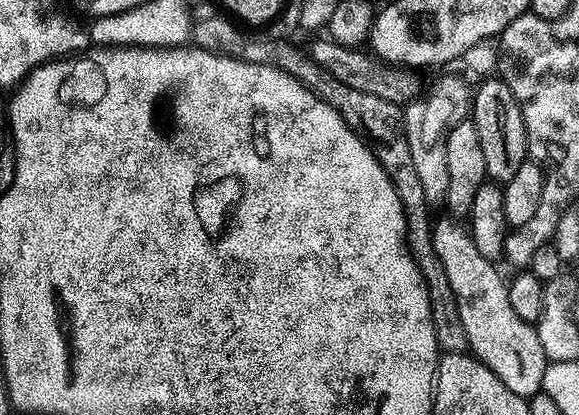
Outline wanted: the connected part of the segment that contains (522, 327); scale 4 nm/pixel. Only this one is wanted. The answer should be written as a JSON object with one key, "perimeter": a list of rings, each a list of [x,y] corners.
{"perimeter":[[[438,219],[434,223],[435,254],[439,254],[443,270],[447,270],[451,290],[455,290],[459,319],[463,322],[463,330],[467,330],[469,352],[488,366],[507,390],[526,398],[535,396],[543,386],[543,370],[547,363],[537,329],[515,314],[506,277],[501,277],[494,261],[479,254],[468,227],[456,219],[448,219]]]}

